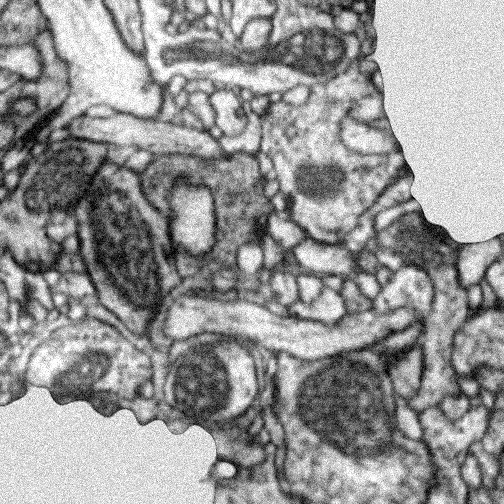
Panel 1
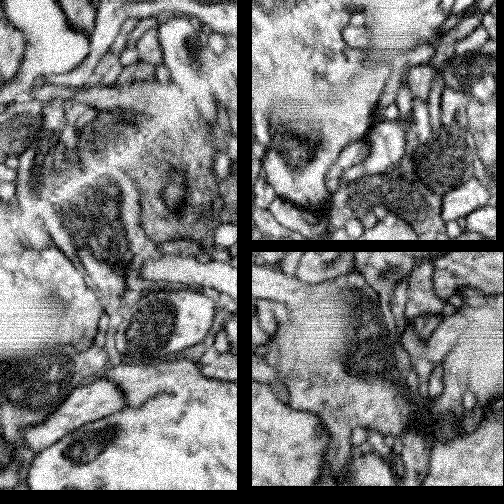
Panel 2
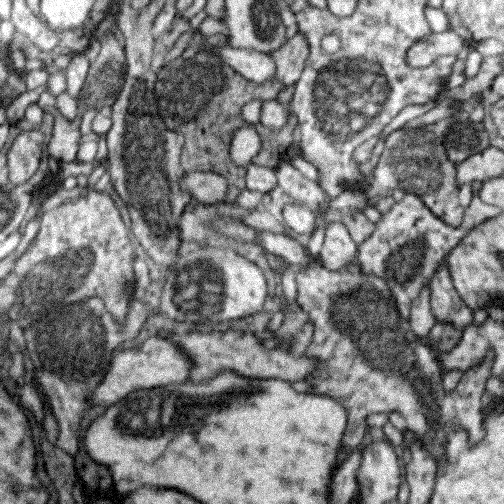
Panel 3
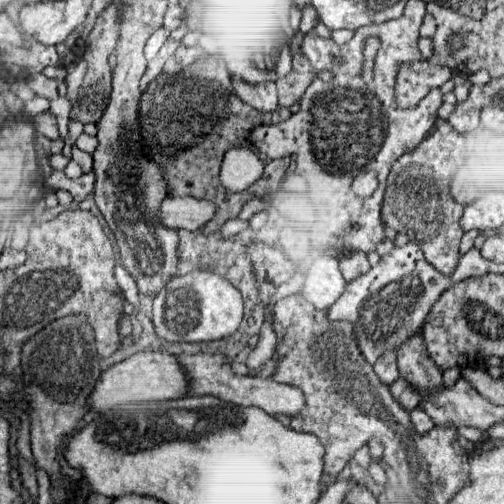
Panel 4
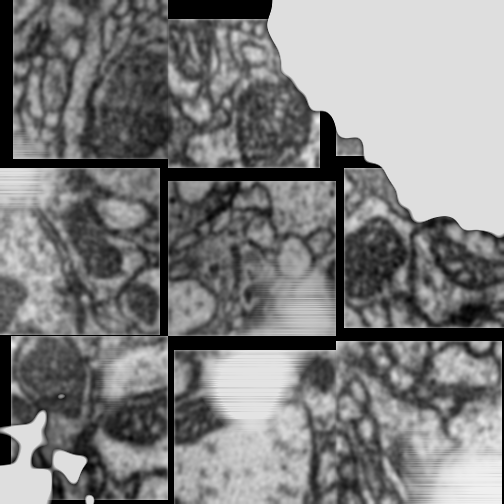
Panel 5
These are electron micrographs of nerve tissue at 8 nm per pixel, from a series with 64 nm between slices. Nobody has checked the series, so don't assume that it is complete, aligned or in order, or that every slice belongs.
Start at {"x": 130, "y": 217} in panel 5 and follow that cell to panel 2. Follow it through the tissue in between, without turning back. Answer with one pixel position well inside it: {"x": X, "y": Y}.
{"x": 181, "y": 250}

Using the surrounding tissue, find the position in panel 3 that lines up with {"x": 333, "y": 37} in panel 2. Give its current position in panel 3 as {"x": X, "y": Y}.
{"x": 411, "y": 11}

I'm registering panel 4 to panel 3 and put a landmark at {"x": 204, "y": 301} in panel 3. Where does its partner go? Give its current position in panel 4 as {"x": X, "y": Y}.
{"x": 186, "y": 324}

